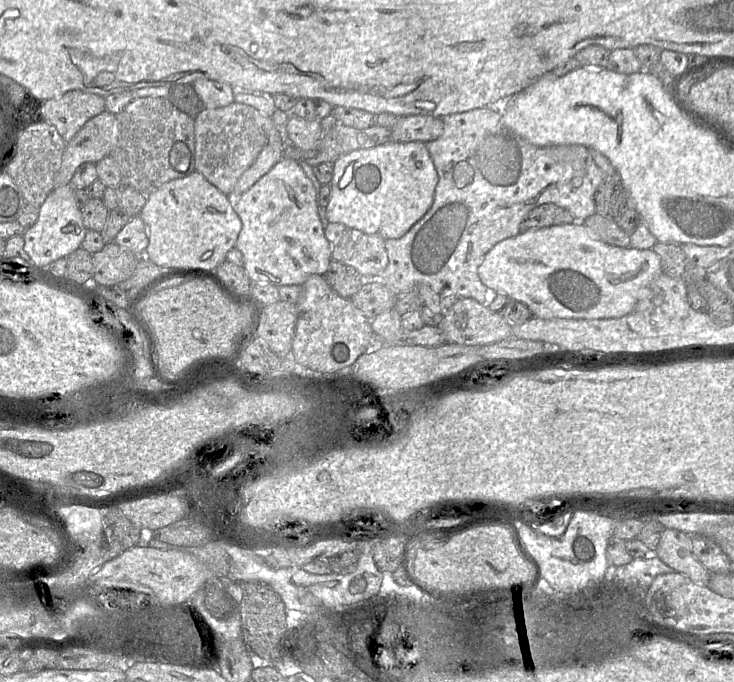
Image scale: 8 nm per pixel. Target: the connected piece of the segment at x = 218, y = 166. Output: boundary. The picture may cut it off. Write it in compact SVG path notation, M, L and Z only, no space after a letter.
M236 101L222 108L205 108L194 121L195 171L225 195L233 192L241 175L255 162L270 138L279 133L271 117Z

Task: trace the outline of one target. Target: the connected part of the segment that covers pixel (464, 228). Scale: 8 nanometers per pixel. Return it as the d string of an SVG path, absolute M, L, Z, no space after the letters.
M502 102L443 117L442 135L425 143L439 176L433 204L404 236L385 239L388 265L381 275L364 277L365 282L380 282L394 295L427 284L440 297L455 295L483 304L487 287L478 276L478 267L497 243L520 234L520 224L531 210L553 203L567 209L577 221L584 221L596 213L595 191L605 174L594 162L588 148L580 144L533 145L503 124Z

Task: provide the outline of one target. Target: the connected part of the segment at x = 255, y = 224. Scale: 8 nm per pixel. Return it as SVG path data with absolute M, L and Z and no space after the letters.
M282 158L240 197L235 204L235 212L242 222L235 247L243 255L244 269L252 283L276 287L303 285L311 275L324 275L328 270L332 261L332 245L325 237L318 215L317 191L299 162Z

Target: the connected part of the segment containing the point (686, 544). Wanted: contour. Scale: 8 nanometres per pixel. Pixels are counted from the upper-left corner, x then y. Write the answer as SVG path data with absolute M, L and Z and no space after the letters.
M666 528L655 549L655 555L675 572L684 574L697 585L708 585L711 573L692 553L690 535Z

